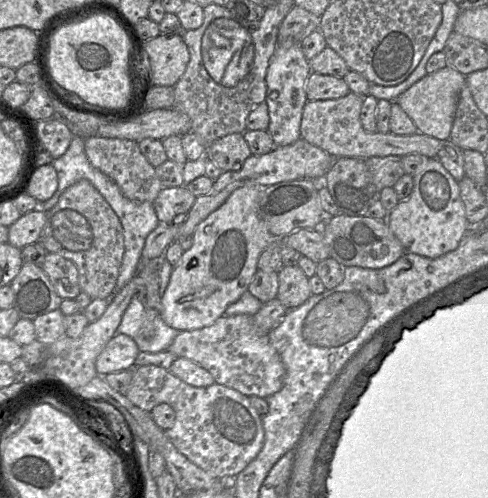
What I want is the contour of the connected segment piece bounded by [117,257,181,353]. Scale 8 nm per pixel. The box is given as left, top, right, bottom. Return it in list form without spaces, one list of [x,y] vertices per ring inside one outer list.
[[[140,257],[137,273],[134,275],[136,295],[131,299],[124,311],[117,328],[117,333],[126,334],[136,342],[140,352],[157,353],[165,351],[181,332],[169,327],[161,318],[159,288],[160,271],[163,261],[164,257],[153,258],[149,261],[142,261]]]

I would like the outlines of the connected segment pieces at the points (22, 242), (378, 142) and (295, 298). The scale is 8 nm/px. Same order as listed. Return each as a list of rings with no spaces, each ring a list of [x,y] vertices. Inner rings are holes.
[[[34,209],[22,215],[9,226],[8,243],[23,248],[38,241],[46,222],[46,211]]]
[[[351,91],[344,97],[327,100],[308,100],[303,108],[300,125],[301,138],[326,151],[335,158],[368,159],[390,155],[418,154],[433,159],[437,157],[443,141],[421,133],[396,135],[391,132],[366,132],[361,124],[360,112],[363,96]]]
[[[298,266],[278,270],[279,287],[276,298],[288,309],[302,305],[311,294],[309,278]]]

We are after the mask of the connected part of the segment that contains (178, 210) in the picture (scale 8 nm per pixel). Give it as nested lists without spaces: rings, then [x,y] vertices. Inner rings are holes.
[[[185,186],[161,189],[153,202],[158,220],[171,224],[174,217],[190,211],[196,198]]]

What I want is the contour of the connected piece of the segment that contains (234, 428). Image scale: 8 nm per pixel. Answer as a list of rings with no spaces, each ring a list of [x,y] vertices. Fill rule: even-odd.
[[[155,365],[135,366],[128,387],[127,398],[139,408],[150,412],[159,404],[168,404],[175,411],[175,422],[165,433],[175,448],[206,473],[221,480],[232,480],[259,453],[264,442],[262,416],[251,405],[249,397],[233,388],[214,383],[208,387],[194,387]]]

